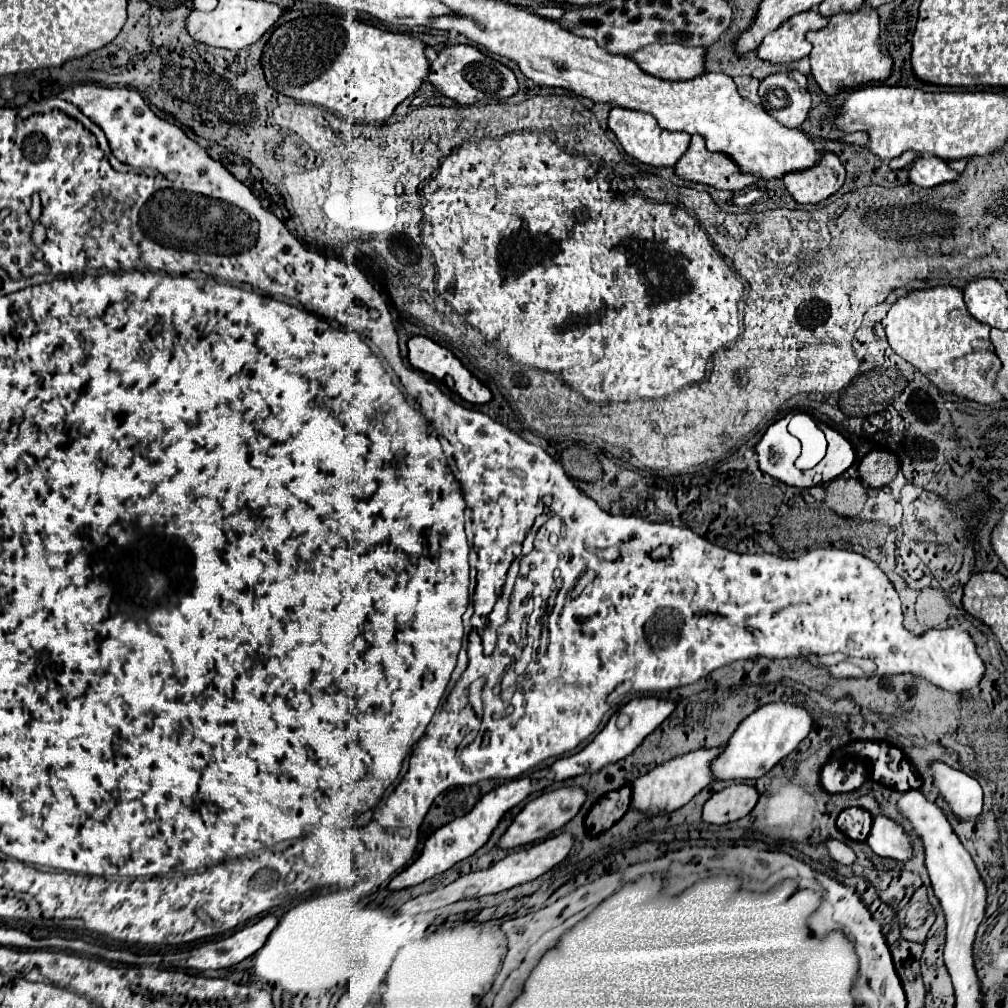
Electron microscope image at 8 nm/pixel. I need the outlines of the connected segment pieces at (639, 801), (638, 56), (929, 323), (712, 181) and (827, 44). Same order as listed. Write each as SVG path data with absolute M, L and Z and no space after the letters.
M714 747L714 749L696 749L684 755L678 755L662 765L658 765L656 769L652 769L650 773L638 777L634 781L632 787L632 809L638 809L642 813L654 815L654 813L670 813L680 809L682 805L686 805L694 795L698 795L704 787L708 787L714 779L712 779L712 761L722 753L722 747Z
M652 43L634 51L630 59L648 75L668 81L686 81L704 73L704 67L700 67L700 61L704 61L704 49L678 43Z
M934 287L914 291L890 307L882 325L890 347L924 373L938 391L954 393L982 405L1004 399L994 387L1000 359L990 343L990 327L968 313L960 289Z
M692 137L690 149L674 165L674 173L680 179L730 191L740 191L754 183L754 177L740 173L740 169L736 169L736 165L728 161L728 157L724 157L722 153L708 151L702 137Z
M862 7L854 13L836 13L828 19L824 29L808 31L806 39L812 43L812 77L826 95L848 91L872 81L884 81L892 71L892 57L880 45L880 21L876 9Z

